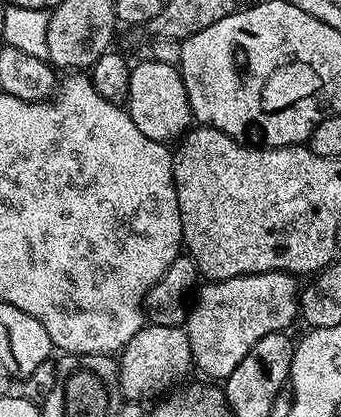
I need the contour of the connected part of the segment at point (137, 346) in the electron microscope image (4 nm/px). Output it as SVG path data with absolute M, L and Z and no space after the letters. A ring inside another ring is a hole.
M145 324L130 339L121 350L118 362L120 364L120 382L118 384L121 396L129 401L147 401L150 397L157 398L170 390L173 390L193 368L192 354L190 353L190 341L185 328L174 326L154 326Z

